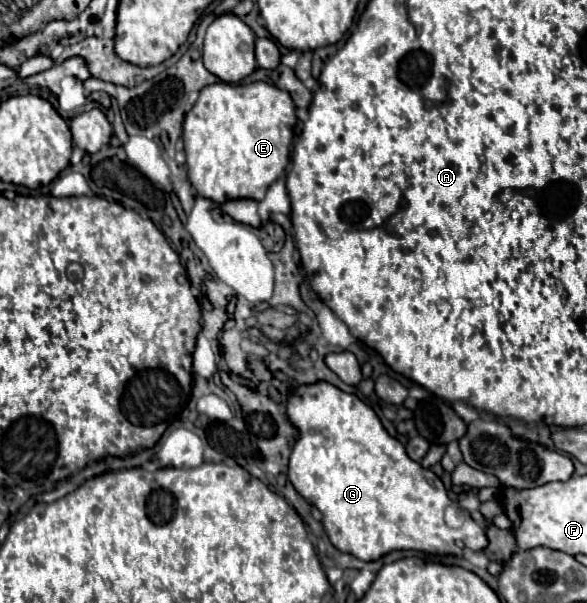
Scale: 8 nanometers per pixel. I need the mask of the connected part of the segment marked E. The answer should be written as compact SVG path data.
M215 83L207 85L193 109L185 115L183 123L183 143L185 143L185 169L191 185L201 197L207 197L219 205L235 199L253 199L261 201L267 187L277 181L287 163L293 142L293 127L297 123L295 105L289 93L269 85L269 83L247 83L247 85L229 85Z

